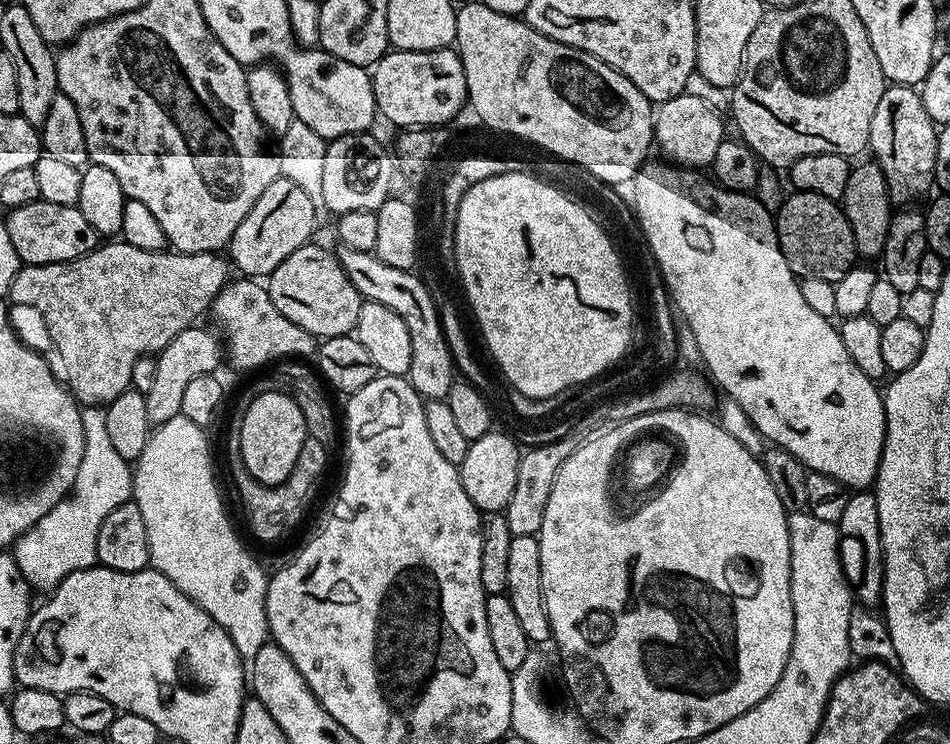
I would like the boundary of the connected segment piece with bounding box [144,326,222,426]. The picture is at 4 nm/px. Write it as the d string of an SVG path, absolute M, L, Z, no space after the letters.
M193 326L182 330L156 356L156 377L150 390L144 393L146 398L146 418L149 425L155 426L170 422L170 418L180 415L182 397L186 395L186 386L199 376L206 376L217 371L220 360L222 364L222 344L215 331L207 332L201 326Z

